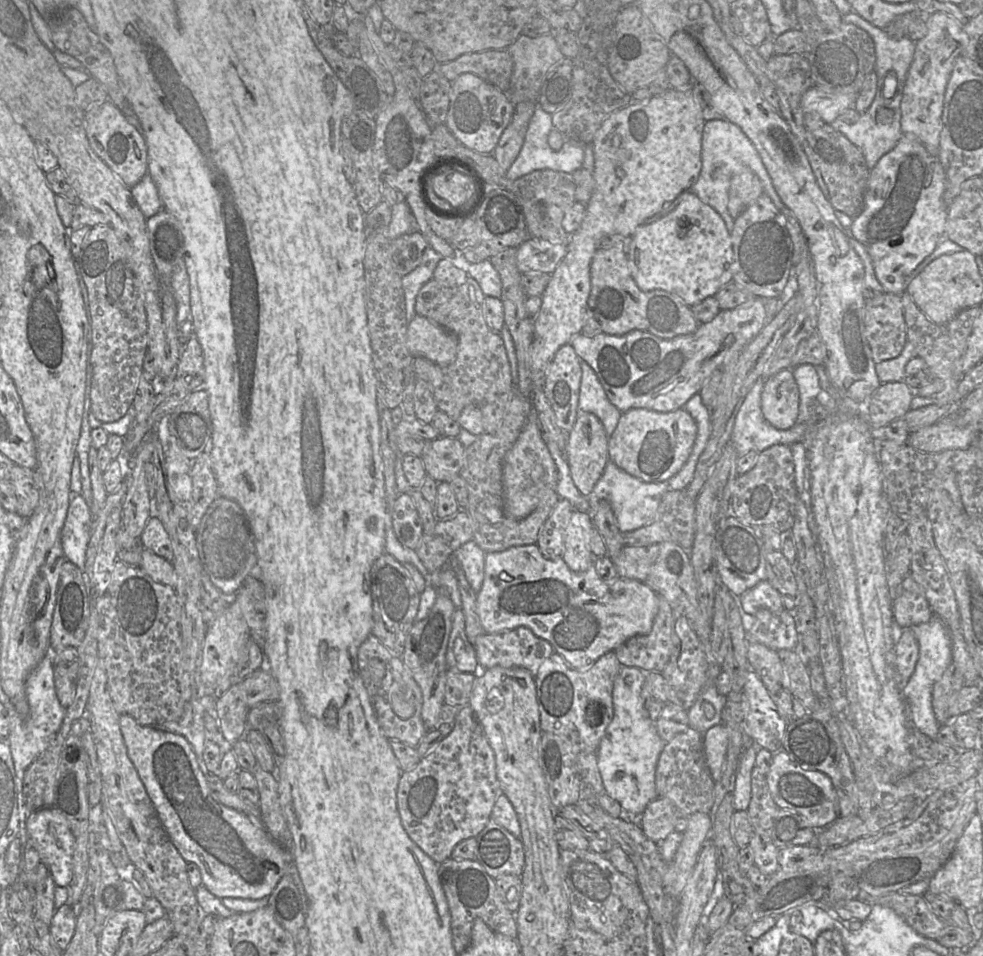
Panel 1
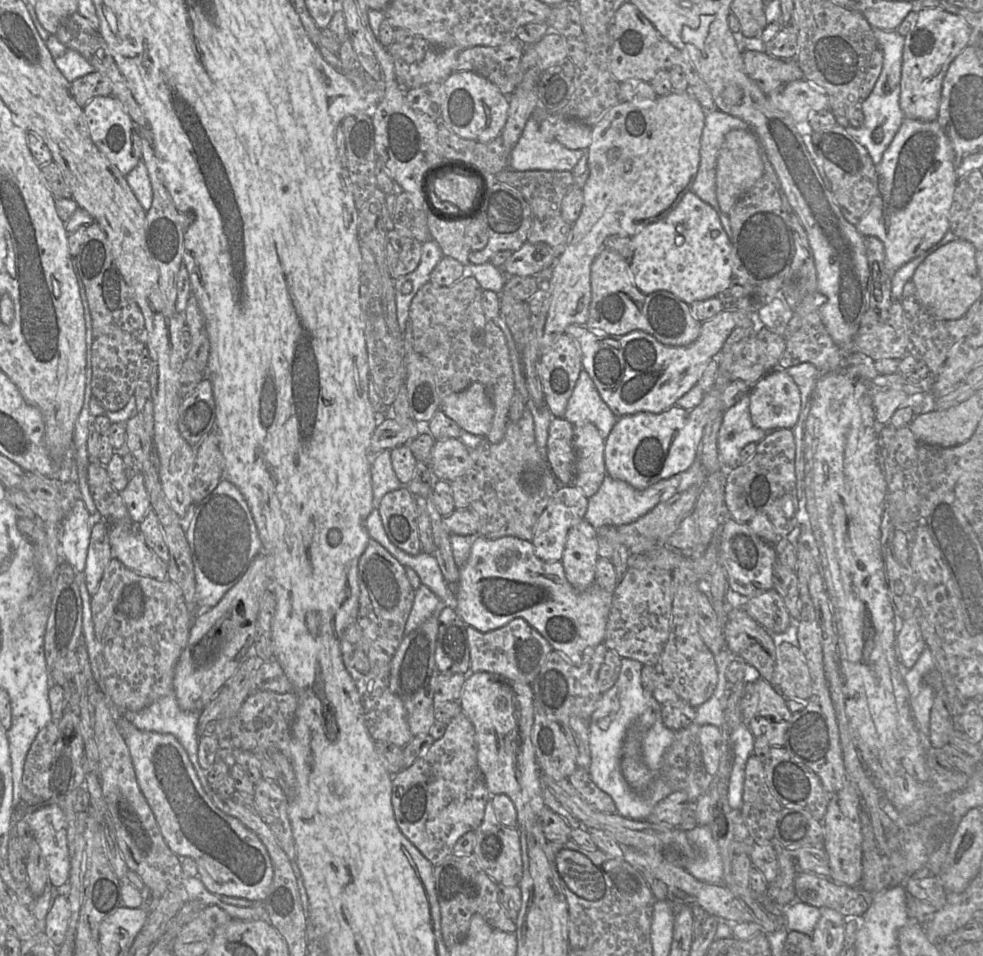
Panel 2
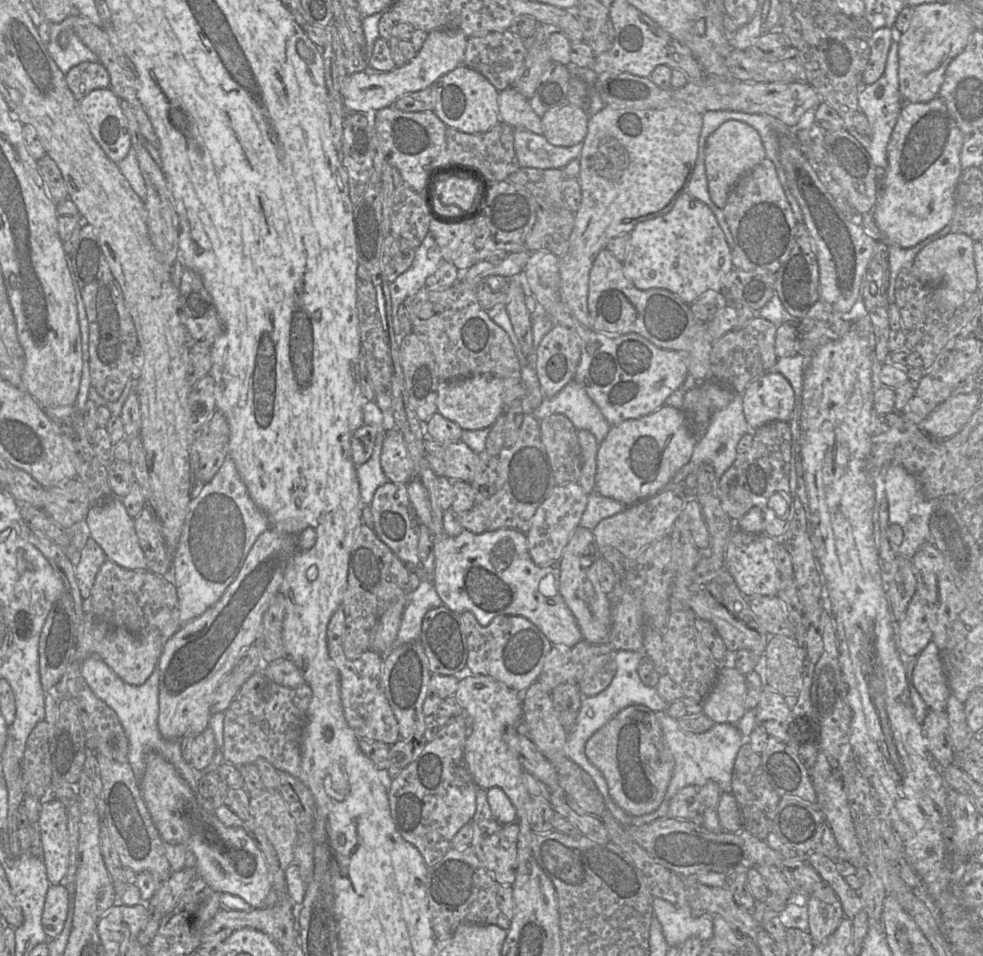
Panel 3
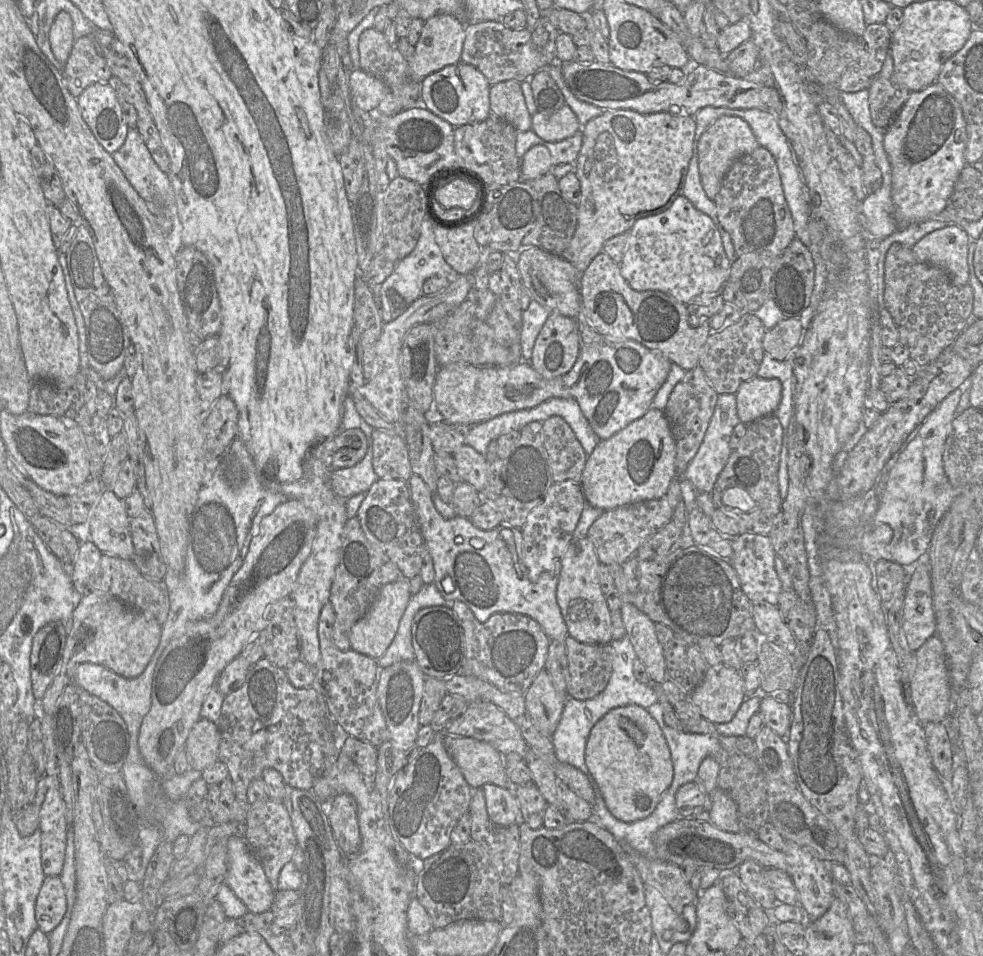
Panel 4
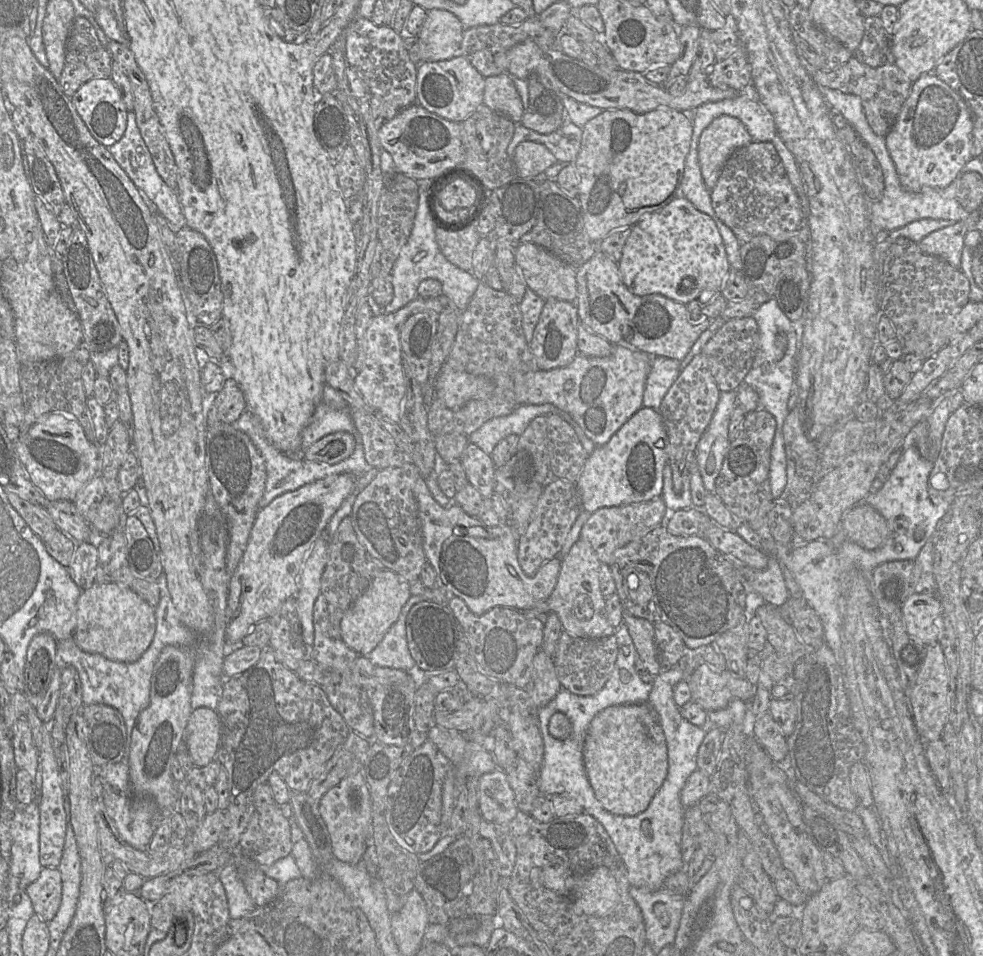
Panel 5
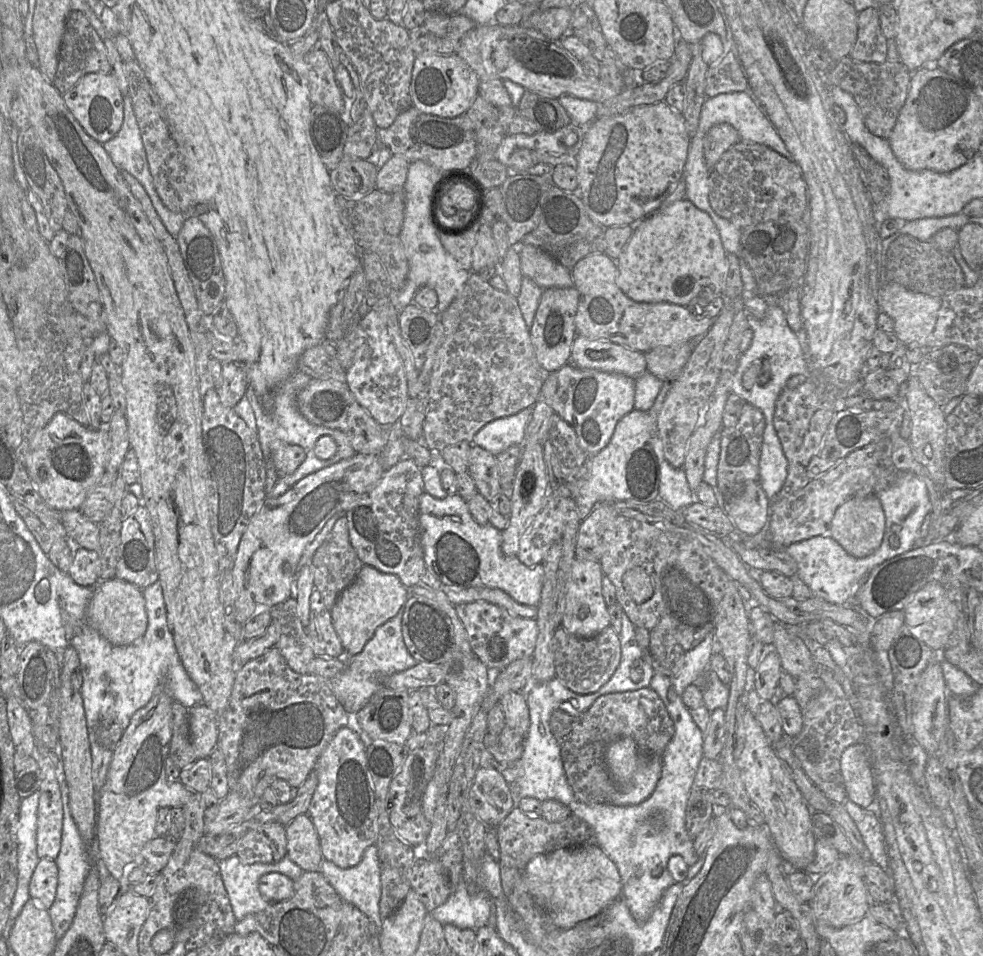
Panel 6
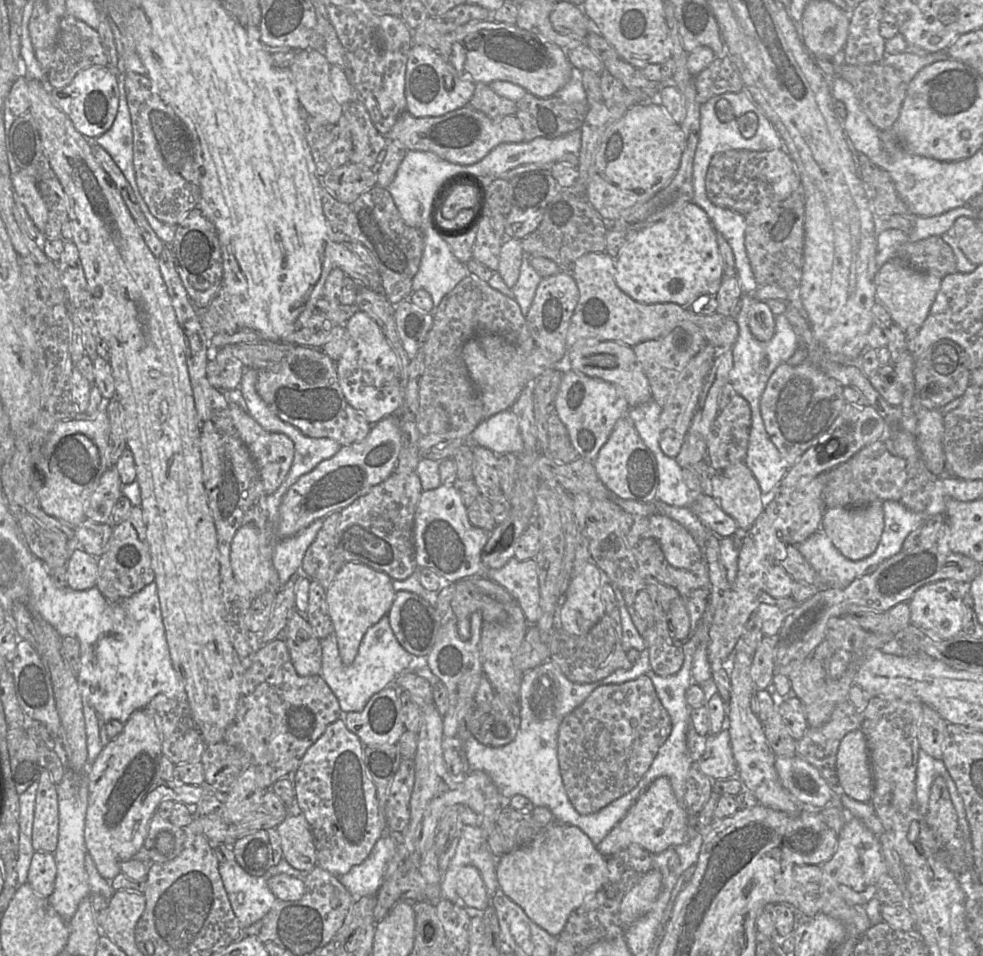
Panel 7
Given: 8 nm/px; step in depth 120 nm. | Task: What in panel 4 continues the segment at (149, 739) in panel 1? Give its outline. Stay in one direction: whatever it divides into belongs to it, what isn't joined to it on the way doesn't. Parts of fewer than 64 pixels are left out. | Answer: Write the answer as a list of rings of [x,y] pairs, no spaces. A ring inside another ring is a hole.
[[[242,835],[228,839],[227,853],[228,870],[224,882],[245,904],[248,912],[260,914],[269,910],[276,891]]]

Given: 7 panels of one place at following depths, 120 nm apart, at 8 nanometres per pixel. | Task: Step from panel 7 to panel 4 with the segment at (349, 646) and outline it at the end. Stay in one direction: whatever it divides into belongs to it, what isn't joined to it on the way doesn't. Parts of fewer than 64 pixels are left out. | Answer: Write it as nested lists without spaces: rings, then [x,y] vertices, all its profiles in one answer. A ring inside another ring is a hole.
[[[408,579],[384,585],[366,615],[351,628],[351,649],[374,660],[379,659],[393,641],[411,596]]]

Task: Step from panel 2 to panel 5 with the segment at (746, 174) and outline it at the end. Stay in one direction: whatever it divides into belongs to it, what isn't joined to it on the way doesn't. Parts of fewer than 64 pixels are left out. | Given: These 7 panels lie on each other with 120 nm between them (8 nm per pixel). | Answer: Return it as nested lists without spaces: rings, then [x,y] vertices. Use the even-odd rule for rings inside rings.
[[[719,116],[703,130],[698,141],[698,159],[704,183],[710,191],[715,187],[728,158],[738,148],[751,142],[752,138],[743,123],[733,116]]]

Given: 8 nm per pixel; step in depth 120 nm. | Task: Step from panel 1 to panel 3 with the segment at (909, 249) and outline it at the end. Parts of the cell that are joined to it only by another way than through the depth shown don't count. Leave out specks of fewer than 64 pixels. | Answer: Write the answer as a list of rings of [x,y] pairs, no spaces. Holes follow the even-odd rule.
[[[939,96],[925,103],[904,103],[887,145],[887,167],[880,178],[874,220],[888,244],[902,248],[917,245],[950,225],[955,188],[963,171],[960,152],[963,136]]]

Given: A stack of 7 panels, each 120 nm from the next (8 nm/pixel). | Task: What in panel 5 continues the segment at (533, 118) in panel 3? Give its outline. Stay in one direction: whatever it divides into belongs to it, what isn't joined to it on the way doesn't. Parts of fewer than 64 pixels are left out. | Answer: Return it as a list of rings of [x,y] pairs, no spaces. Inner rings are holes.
[[[508,73],[485,78],[483,104],[507,116],[515,124],[521,122],[525,112],[520,95]]]

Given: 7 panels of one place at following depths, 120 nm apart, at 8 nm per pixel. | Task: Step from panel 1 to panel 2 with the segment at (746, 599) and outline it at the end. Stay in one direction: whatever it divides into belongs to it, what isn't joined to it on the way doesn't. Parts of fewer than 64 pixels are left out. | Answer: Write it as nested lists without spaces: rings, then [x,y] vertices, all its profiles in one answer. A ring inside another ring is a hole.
[[[773,588],[750,597],[744,609],[772,634],[784,633],[792,625],[792,617],[782,597]]]

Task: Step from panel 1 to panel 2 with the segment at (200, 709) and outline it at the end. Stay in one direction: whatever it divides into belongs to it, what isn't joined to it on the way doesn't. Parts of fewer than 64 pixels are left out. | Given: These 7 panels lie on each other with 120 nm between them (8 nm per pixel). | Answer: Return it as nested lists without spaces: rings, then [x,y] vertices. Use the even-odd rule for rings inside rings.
[[[171,693],[141,711],[122,711],[121,713],[140,730],[174,735],[186,750],[204,791],[210,797],[211,791],[205,778],[207,771],[198,761],[199,736],[196,730],[200,711],[182,710],[175,694]]]

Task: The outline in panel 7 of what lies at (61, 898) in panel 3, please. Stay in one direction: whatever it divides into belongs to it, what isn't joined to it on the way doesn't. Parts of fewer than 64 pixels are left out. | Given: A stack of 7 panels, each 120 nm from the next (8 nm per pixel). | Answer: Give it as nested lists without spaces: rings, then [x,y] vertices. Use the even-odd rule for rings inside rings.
[[[35,851],[28,870],[27,883],[44,898],[49,898],[54,890],[56,864],[51,852]]]

